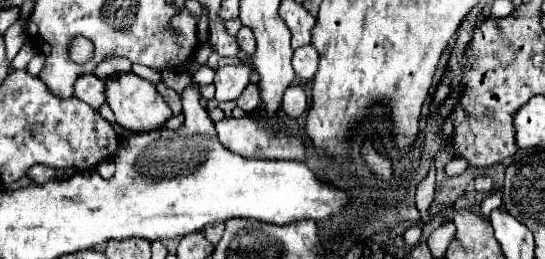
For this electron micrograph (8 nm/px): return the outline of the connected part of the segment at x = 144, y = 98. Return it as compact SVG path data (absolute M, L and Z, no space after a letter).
M132 71L116 73L116 77L106 77L106 83L108 83L108 87L104 91L104 95L108 95L106 101L116 115L116 123L122 125L124 129L128 129L132 133L148 133L148 131L160 129L164 125L164 121L168 117L172 117L172 111L166 107L162 95L156 91L156 87L150 81L134 75Z

